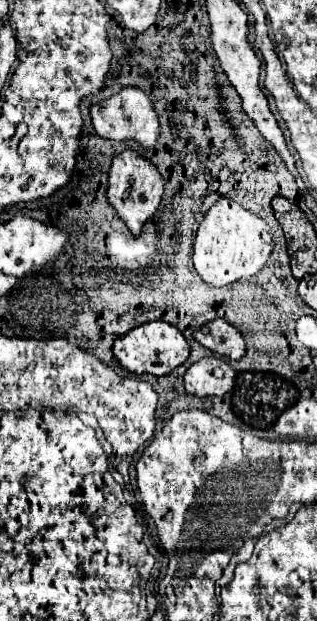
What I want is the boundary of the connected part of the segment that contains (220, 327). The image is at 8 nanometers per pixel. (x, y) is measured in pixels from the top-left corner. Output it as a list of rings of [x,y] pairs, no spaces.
[[[212,320],[194,332],[194,338],[212,352],[218,352],[226,358],[240,360],[246,354],[246,344],[242,334],[228,324],[226,320]]]

